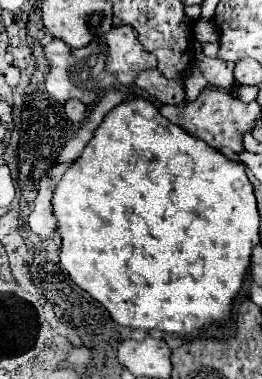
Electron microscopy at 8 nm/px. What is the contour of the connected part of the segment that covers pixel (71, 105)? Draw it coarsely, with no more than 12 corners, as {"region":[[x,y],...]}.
{"region":[[68,100],[64,110],[72,122],[82,122],[86,106],[80,100]]}

